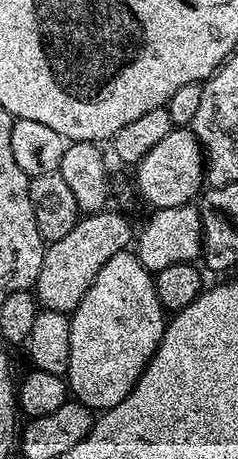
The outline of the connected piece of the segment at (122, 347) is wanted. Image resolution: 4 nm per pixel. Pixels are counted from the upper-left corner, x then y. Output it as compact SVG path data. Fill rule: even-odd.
M125 250L114 254L114 258L110 258L102 270L98 270L98 278L94 278L90 290L86 290L86 298L78 302L70 319L72 333L66 379L71 395L93 410L110 409L132 392L138 378L144 373L144 367L152 361L166 327L166 309L160 305L153 273L142 266L135 251Z

